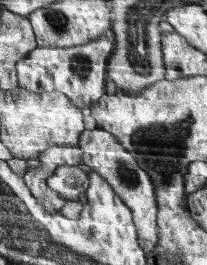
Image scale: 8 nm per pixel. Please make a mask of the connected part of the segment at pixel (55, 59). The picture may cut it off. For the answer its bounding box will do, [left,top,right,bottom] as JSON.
[17,33,116,108]

